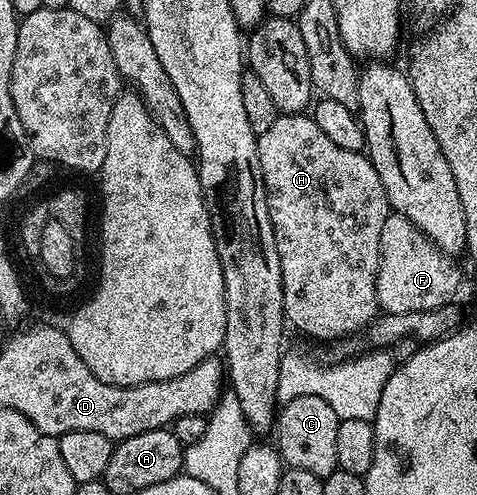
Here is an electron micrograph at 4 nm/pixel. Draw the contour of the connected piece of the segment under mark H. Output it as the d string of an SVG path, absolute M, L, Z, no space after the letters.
M279 114L276 121L263 135L258 136L258 156L260 157L260 173L266 190L268 201L268 217L272 221L272 233L276 237L276 253L280 253L280 277L284 293L284 313L287 324L291 328L303 331L310 339L342 339L353 331L369 328L378 318L380 308L376 297L376 273L380 257L380 233L384 230L384 221L392 213L390 202L384 193L384 185L380 181L380 173L372 165L372 161L362 151L340 149L320 130L320 125L309 114L284 115Z

